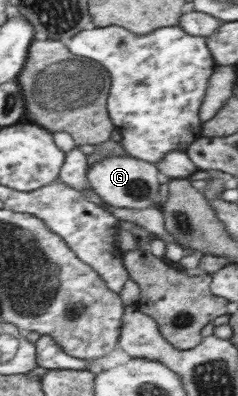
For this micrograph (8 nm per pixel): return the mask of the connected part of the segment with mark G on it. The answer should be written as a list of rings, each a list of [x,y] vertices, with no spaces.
[[[134,156],[103,157],[96,165],[88,168],[87,178],[90,187],[104,203],[112,207],[128,209],[144,209],[154,205],[154,197],[158,194],[158,169],[154,163],[136,159]]]

